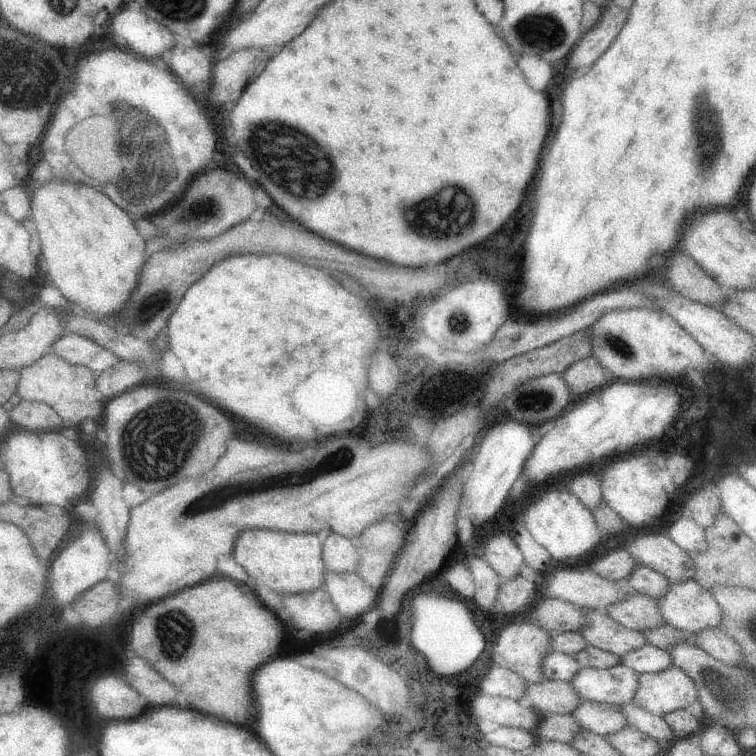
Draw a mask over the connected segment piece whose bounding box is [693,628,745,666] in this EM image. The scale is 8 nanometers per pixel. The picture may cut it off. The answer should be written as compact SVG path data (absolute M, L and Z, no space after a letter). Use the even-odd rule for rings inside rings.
M713 628L713 630L705 630L705 632L695 634L693 644L697 648L705 650L715 660L721 660L729 666L739 666L741 660L745 658L741 646L735 640L731 640L731 636L727 636L723 632L723 628Z

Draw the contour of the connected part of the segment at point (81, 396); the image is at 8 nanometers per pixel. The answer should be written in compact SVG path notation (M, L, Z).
M49 354L35 362L35 366L21 370L21 386L19 386L19 398L29 402L43 402L49 404L59 412L59 416L67 422L67 426L85 422L85 420L99 420L103 416L103 394L99 392L99 380L97 372L89 366L75 366L67 362L65 358L57 354Z

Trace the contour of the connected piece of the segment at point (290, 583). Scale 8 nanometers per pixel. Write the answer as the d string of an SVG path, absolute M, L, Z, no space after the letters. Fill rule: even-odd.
M247 530L237 542L235 556L249 574L251 580L273 590L273 594L309 594L325 588L327 564L323 562L323 544L317 534L285 534L271 530Z

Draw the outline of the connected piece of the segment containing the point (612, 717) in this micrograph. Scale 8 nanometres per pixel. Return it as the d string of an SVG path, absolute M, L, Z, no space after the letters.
M583 700L583 704L573 712L573 718L581 724L581 730L589 730L603 738L617 734L625 726L629 726L621 706L609 706L587 700Z

